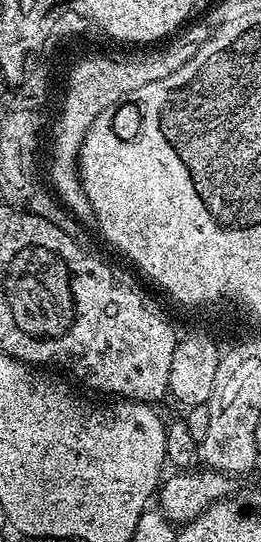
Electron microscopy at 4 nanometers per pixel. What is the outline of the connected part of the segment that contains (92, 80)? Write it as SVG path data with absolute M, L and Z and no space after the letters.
M174 42L156 54L136 60L86 56L69 70L62 108L52 128L51 150L48 156L46 154L46 176L53 193L81 223L90 226L96 222L95 212L88 200L88 194L84 192L81 173L78 171L78 157L82 153L88 130L104 110L122 103L140 87L174 74L179 69L181 61L180 46Z

